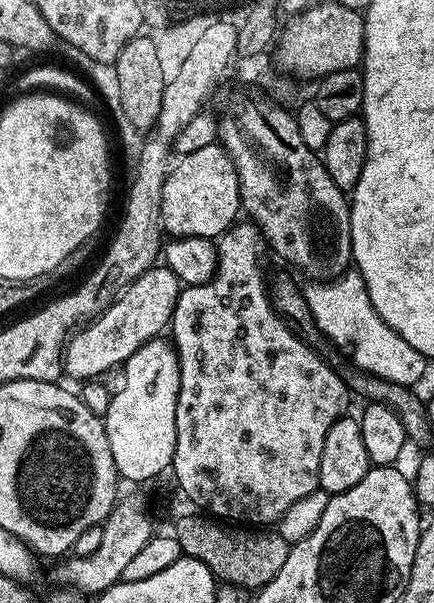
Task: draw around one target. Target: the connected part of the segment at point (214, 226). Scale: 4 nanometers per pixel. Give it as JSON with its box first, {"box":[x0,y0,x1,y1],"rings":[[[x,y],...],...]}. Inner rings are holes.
{"box":[161,144,241,240],"rings":[[[220,144],[204,146],[190,154],[180,155],[172,163],[162,188],[161,225],[166,235],[175,238],[211,238],[216,240],[238,221],[241,213],[241,193],[239,192],[237,169],[229,159],[229,153],[225,151],[224,146]]]}

